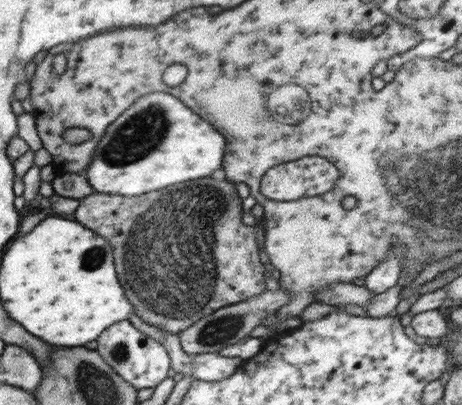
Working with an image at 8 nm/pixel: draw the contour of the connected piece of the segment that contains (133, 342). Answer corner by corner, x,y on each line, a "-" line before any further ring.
129,320
111,325
107,333
101,333
97,339
97,353
112,367
123,381
130,383
135,389
147,389
159,385
167,378
170,368
170,357
166,347
137,330

